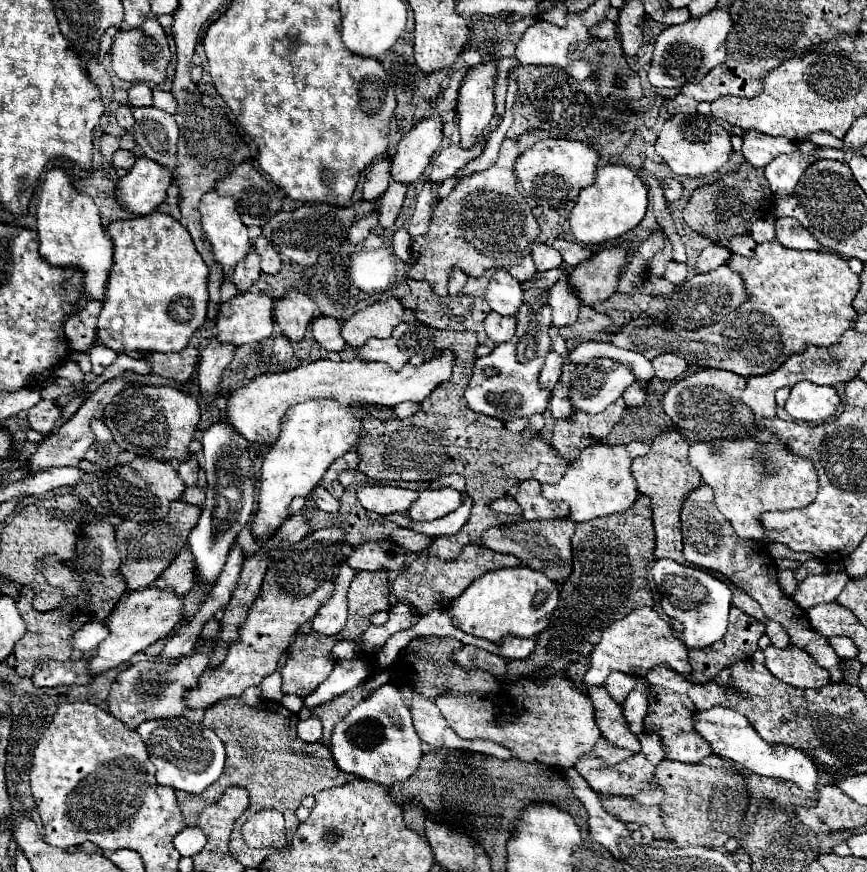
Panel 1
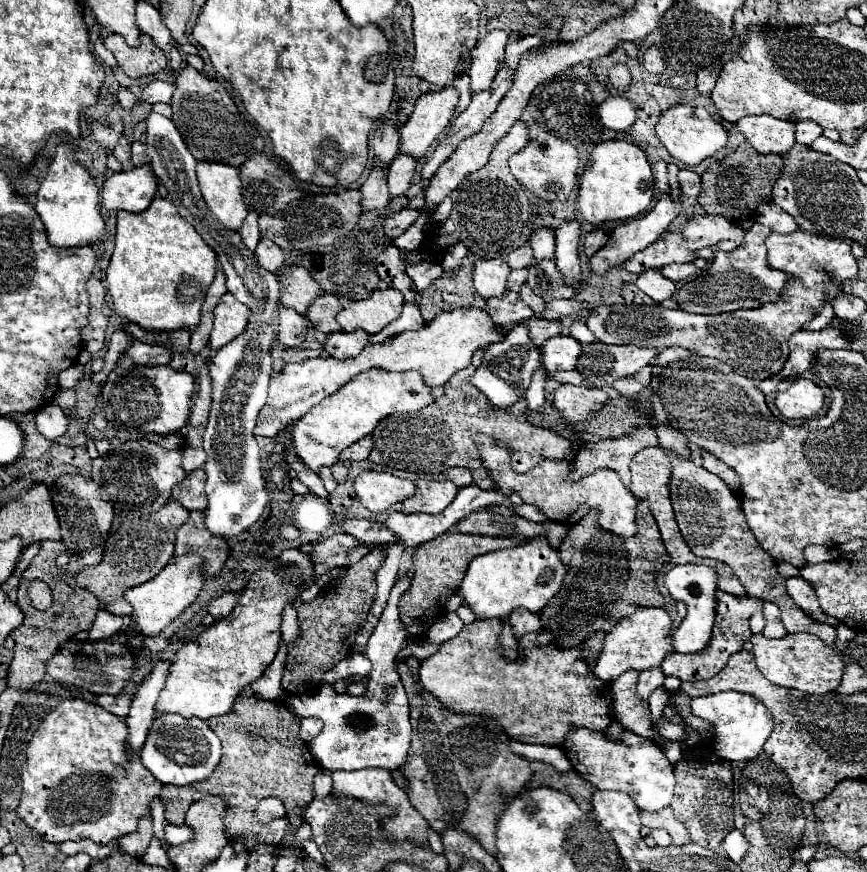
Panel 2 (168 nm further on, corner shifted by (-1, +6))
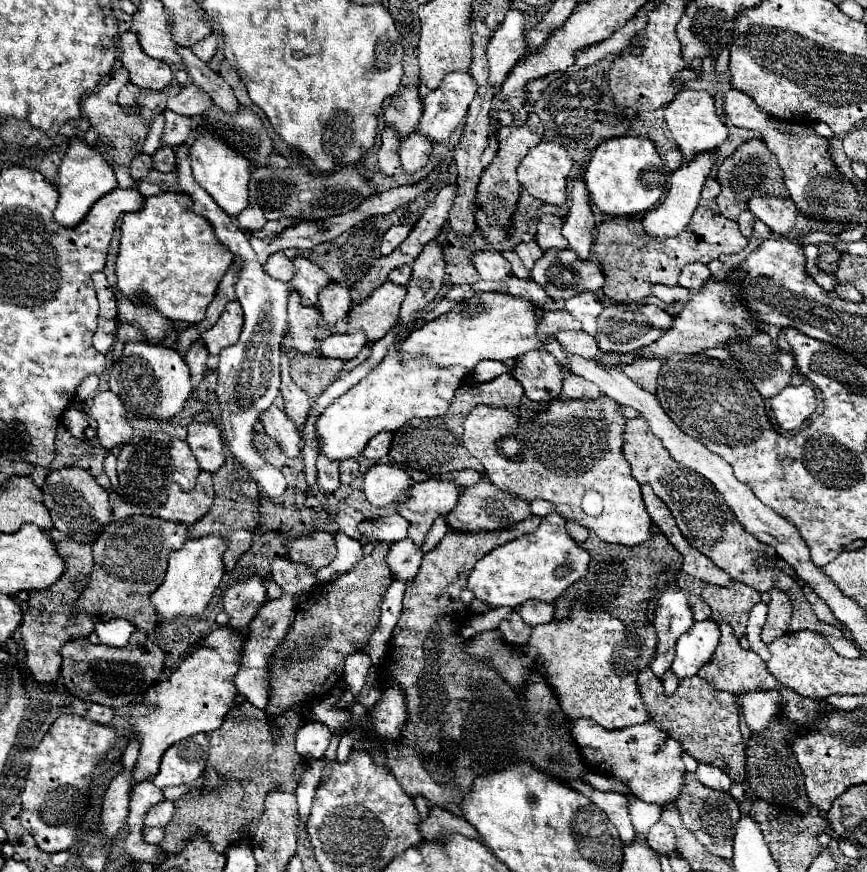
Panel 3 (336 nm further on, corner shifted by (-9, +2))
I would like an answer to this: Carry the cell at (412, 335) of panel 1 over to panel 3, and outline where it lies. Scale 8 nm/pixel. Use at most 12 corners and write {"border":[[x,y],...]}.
{"border":[[363,331],[329,335],[321,355],[349,361],[367,345]]}

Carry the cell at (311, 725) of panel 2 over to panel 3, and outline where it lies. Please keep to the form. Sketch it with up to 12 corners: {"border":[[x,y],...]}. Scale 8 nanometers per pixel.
{"border":[[309,721],[297,733],[297,753],[305,761],[323,757],[329,729]]}

